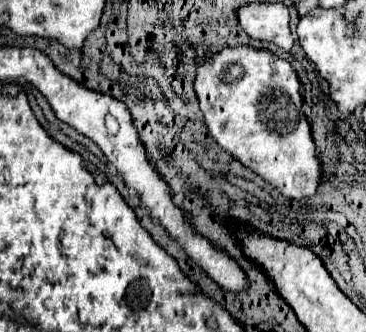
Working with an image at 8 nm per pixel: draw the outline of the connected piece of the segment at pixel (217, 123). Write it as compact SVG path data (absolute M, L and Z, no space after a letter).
M225 47L221 53L207 59L197 69L195 93L199 97L199 105L205 115L205 125L211 137L239 163L255 171L287 199L301 201L317 193L317 187L323 177L323 161L317 157L317 147L313 141L311 127L301 111L303 95L301 95L299 75L287 59L281 59L267 49Z

